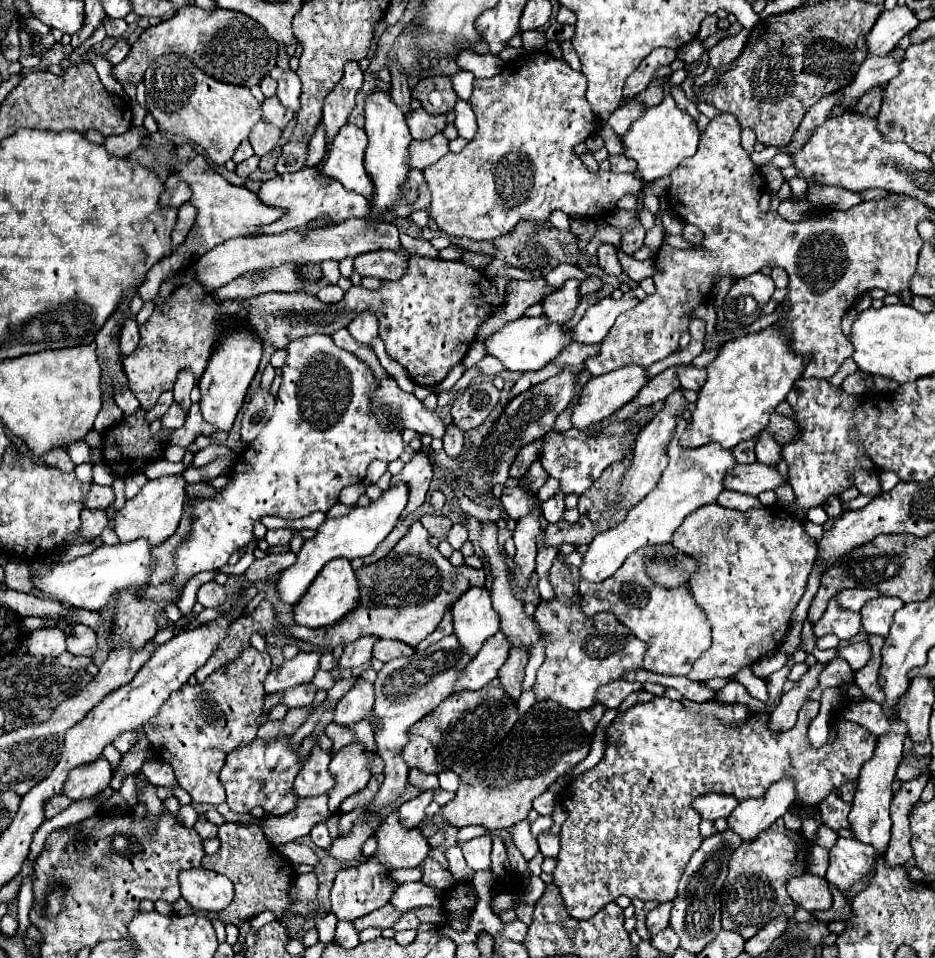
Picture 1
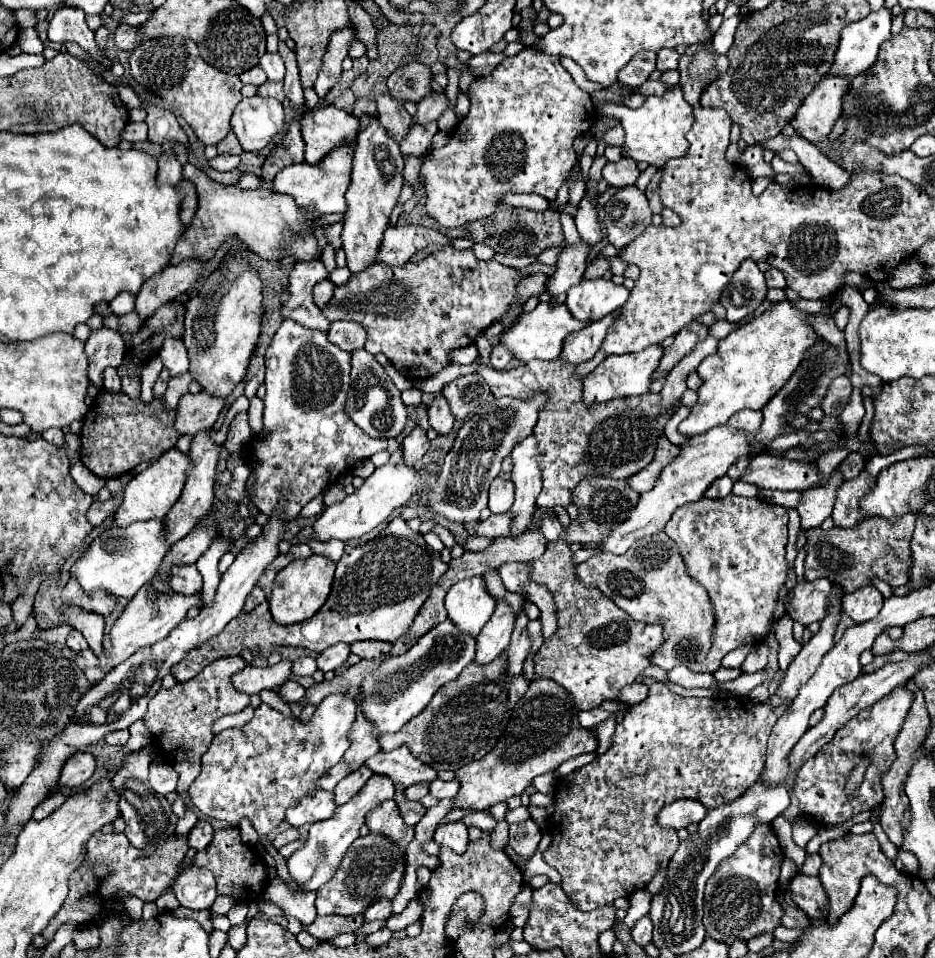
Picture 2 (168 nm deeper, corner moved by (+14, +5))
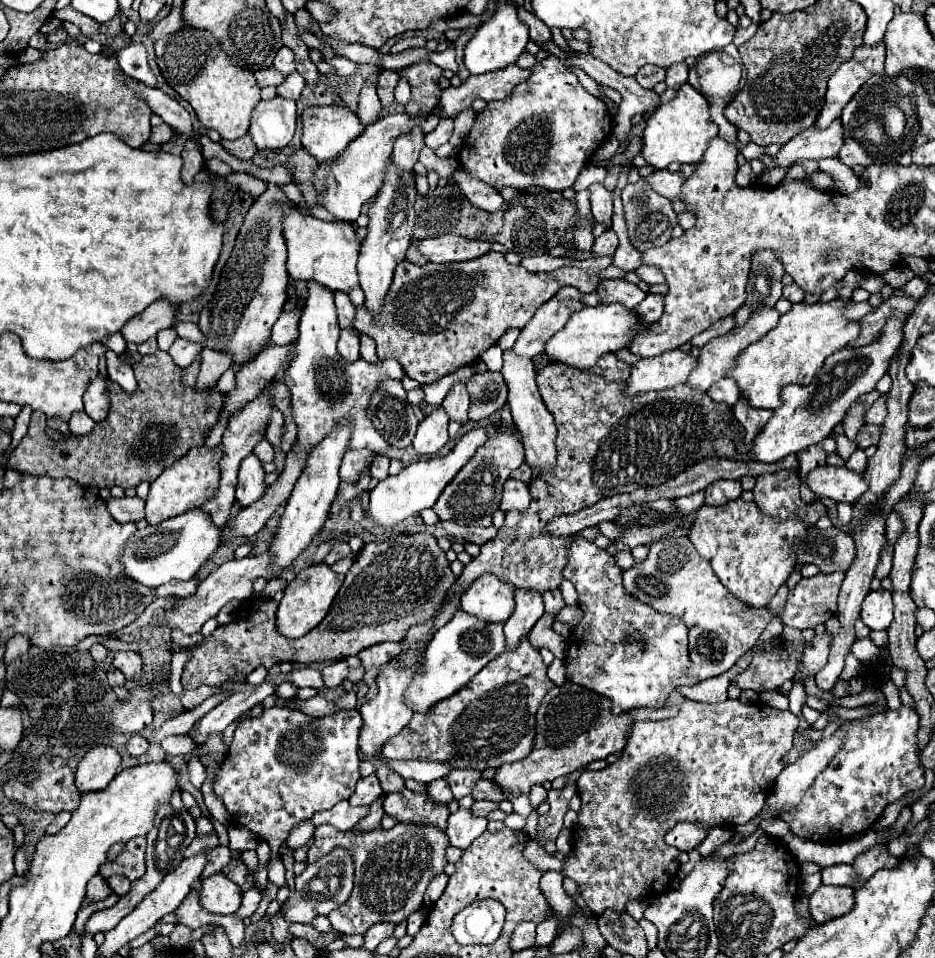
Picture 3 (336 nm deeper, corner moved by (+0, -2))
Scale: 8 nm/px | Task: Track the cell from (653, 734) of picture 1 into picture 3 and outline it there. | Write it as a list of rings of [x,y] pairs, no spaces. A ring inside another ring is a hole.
[[[685,699],[685,703],[681,705],[679,713],[675,717],[671,717],[671,719],[665,719],[665,721],[637,721],[637,723],[633,723],[629,741],[627,741],[623,753],[621,753],[621,757],[615,763],[611,763],[605,769],[601,769],[601,771],[589,771],[587,769],[577,781],[577,789],[579,789],[579,797],[581,797],[583,807],[581,807],[581,813],[579,813],[579,823],[573,829],[573,839],[575,839],[573,853],[565,861],[563,875],[571,877],[571,879],[575,879],[579,883],[581,895],[583,895],[585,903],[589,905],[589,909],[595,915],[599,915],[599,911],[605,911],[605,909],[623,911],[627,901],[637,899],[637,897],[661,895],[663,891],[667,891],[669,883],[675,879],[677,869],[679,869],[679,861],[677,861],[679,851],[675,851],[673,847],[669,847],[663,841],[665,833],[669,829],[673,829],[677,823],[681,823],[681,821],[701,823],[703,827],[731,827],[731,825],[743,825],[743,823],[751,821],[755,815],[759,815],[763,805],[765,805],[767,795],[773,789],[775,777],[785,767],[783,757],[793,745],[793,737],[795,737],[797,727],[799,727],[799,717],[793,715],[789,709],[787,711],[779,711],[779,709],[773,709],[773,707],[765,705],[765,703],[741,703],[741,701],[733,701],[733,699],[727,699],[723,703],[715,703],[715,705],[707,705],[707,703],[697,703],[697,701]]]

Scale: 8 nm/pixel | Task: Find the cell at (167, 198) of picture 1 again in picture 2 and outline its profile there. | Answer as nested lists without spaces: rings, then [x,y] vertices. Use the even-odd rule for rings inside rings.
[[[165,152],[159,156],[159,170],[157,170],[157,184],[177,186],[181,182],[181,164],[173,156],[173,152]]]

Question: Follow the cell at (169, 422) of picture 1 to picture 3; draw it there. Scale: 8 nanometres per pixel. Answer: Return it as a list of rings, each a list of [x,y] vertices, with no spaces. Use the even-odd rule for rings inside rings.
[[[203,347],[201,353],[201,371],[199,371],[199,379],[195,389],[207,389],[211,385],[215,385],[219,381],[219,377],[231,367],[233,363],[233,355],[225,353],[225,351],[217,351],[217,349],[209,349]]]

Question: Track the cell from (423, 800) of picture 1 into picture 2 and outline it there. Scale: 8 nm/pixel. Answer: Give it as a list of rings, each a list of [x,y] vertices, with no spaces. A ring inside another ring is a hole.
[[[421,782],[421,784],[413,784],[409,788],[405,788],[405,798],[415,802],[415,800],[421,800],[425,794],[429,792],[429,782]]]

